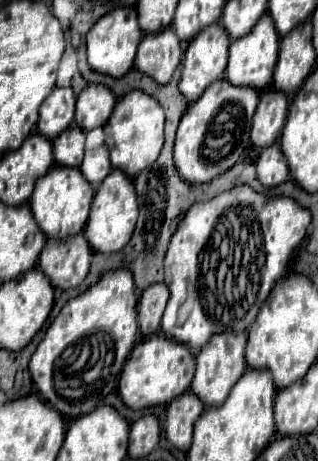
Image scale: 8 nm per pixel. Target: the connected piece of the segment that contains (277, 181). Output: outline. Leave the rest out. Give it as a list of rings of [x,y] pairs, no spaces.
[[[274,143],[270,149],[264,149],[262,155],[258,157],[256,165],[258,165],[258,181],[268,189],[286,183],[290,177],[288,175],[288,161],[282,155],[278,143]]]

